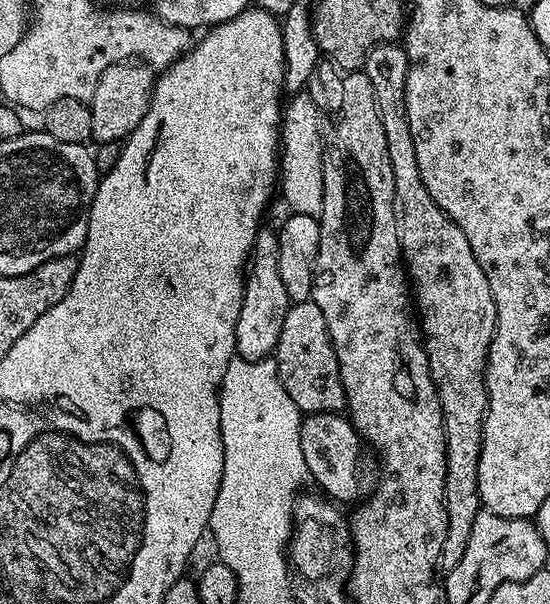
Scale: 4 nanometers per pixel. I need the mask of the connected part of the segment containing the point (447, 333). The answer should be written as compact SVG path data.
M398 42L378 44L366 53L364 71L368 82L372 82L376 106L380 110L380 126L384 126L384 139L388 142L388 158L392 161L394 179L394 209L398 211L398 241L402 243L404 267L412 285L416 312L420 317L420 336L424 341L428 366L440 398L442 421L446 431L444 498L448 530L438 562L441 571L447 573L454 569L460 558L464 558L464 546L468 542L468 534L472 534L472 522L476 522L476 514L480 511L478 467L482 449L482 423L486 421L488 406L486 359L490 357L490 343L498 321L496 302L492 298L488 278L484 270L480 270L480 262L476 262L476 254L472 254L468 238L464 238L464 230L460 230L460 226L456 226L456 222L452 222L452 218L448 218L448 214L440 210L440 206L436 206L432 194L428 194L428 186L424 186L424 178L420 178L420 166L416 166L416 142L412 142L412 126L408 122L406 109L408 54L405 47Z

